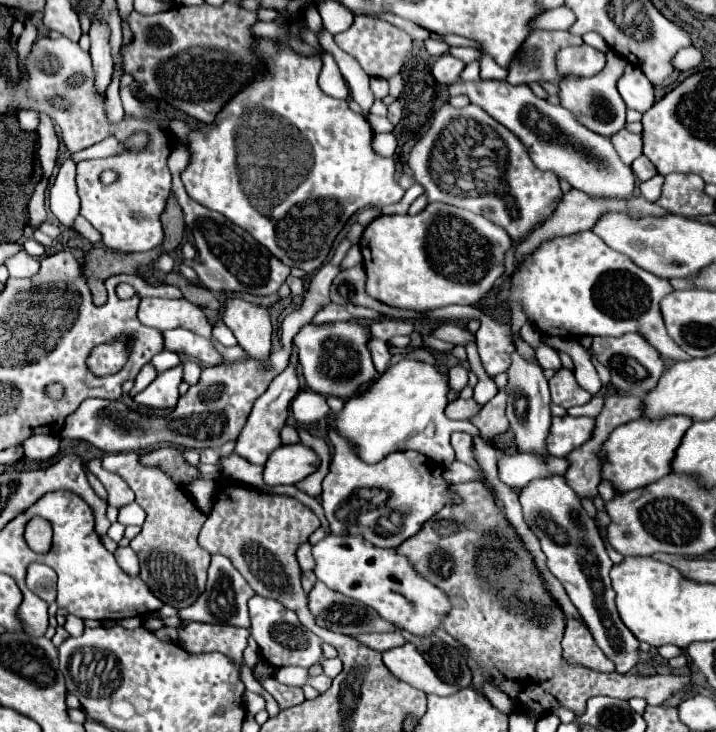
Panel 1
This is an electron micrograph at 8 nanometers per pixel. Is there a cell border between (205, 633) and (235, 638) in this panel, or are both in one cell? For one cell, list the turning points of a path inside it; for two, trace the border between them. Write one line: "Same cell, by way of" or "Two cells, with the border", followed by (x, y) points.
Same cell, by way of (228, 640)

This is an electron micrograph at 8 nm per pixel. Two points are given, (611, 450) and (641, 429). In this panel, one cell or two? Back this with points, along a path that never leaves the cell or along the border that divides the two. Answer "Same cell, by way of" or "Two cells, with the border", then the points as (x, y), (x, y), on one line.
Same cell, by way of (616, 442)

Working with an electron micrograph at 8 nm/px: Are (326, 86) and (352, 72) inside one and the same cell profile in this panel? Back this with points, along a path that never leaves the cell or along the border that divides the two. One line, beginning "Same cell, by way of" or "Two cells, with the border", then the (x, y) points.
Two cells, with the border (326, 53), (331, 53), (335, 62), (337, 62), (337, 66), (339, 66), (339, 70), (349, 87), (350, 98)

